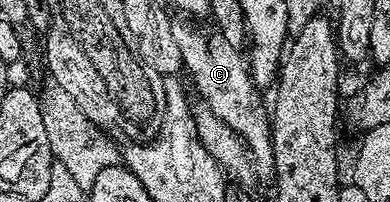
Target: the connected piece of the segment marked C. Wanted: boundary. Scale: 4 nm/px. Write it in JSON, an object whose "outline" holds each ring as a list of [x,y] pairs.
{"outline":[[[178,17],[173,22],[172,37],[176,37],[176,45],[180,48],[185,74],[194,78],[194,87],[202,94],[201,102],[212,113],[216,113],[216,117],[220,117],[220,121],[224,121],[232,133],[241,137],[250,157],[253,174],[266,181],[273,180],[274,146],[270,136],[270,113],[267,104],[262,104],[263,92],[254,86],[250,78],[243,52],[232,46],[223,35],[211,33],[206,37],[190,24],[193,22],[185,18]]]}

